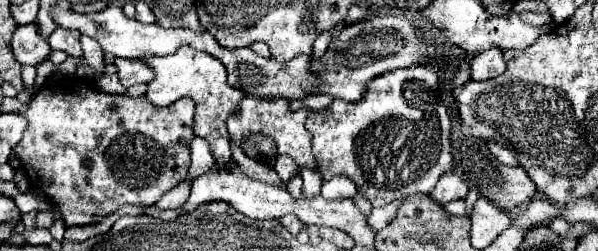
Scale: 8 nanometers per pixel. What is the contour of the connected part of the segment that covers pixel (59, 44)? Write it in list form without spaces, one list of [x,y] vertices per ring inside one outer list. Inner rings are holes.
[[[55,29],[53,35],[49,37],[49,43],[57,51],[65,51],[71,57],[81,57],[81,45],[79,45],[79,33],[77,31],[67,31],[67,29]]]

